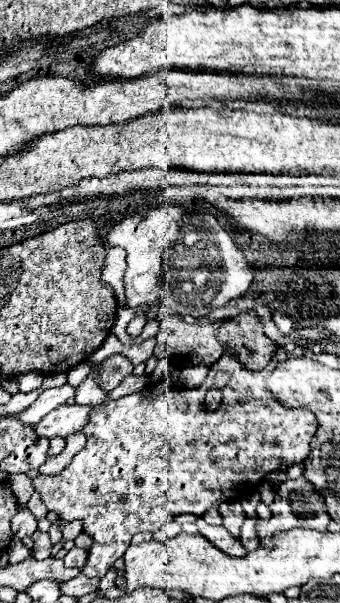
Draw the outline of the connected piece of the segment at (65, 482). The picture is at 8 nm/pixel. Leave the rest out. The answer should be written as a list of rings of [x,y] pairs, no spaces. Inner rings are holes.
[[[234,359],[232,369],[228,371],[229,381],[222,389],[222,402],[213,412],[204,410],[203,401],[198,408],[198,400],[214,385],[217,365],[210,367],[205,382],[199,388],[148,386],[154,390],[108,400],[108,392],[98,384],[98,370],[102,364],[90,360],[86,362],[90,366],[90,372],[75,391],[75,403],[91,408],[90,422],[82,428],[82,432],[86,434],[86,446],[60,474],[40,474],[32,480],[48,510],[56,512],[60,518],[80,518],[82,532],[92,538],[88,560],[82,568],[84,576],[102,578],[106,570],[120,556],[124,556],[134,534],[156,532],[178,514],[202,516],[206,510],[218,508],[218,504],[230,498],[242,500],[242,494],[252,490],[272,470],[280,470],[282,464],[304,462],[311,452],[310,442],[319,427],[315,415],[309,410],[289,409],[280,404],[269,391],[265,394],[265,388],[252,387],[253,382],[259,383],[253,381],[256,379],[253,377],[259,377],[259,374],[240,369],[242,367]]]

